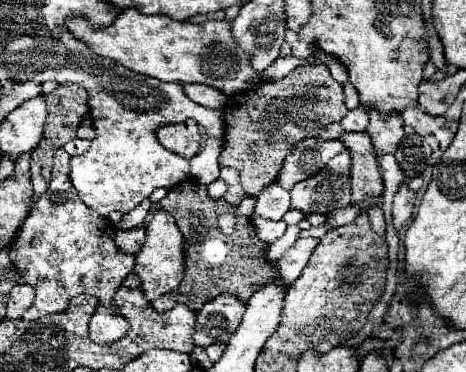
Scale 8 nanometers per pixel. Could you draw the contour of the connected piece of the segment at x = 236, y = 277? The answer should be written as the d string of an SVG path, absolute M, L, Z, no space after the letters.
M188 179L168 189L168 195L158 203L158 207L168 211L174 217L178 229L182 229L182 235L186 237L188 245L188 257L186 275L180 287L176 289L176 293L168 293L162 299L156 299L152 303L156 311L172 309L174 301L184 301L192 311L198 311L204 303L208 303L208 299L214 299L220 293L234 295L246 303L260 287L272 281L276 283L278 267L268 261L268 243L256 237L256 229L246 217L238 217L236 233L222 235L218 231L218 217L226 211L232 211L234 207L228 205L224 199L210 199L206 195L206 185Z

